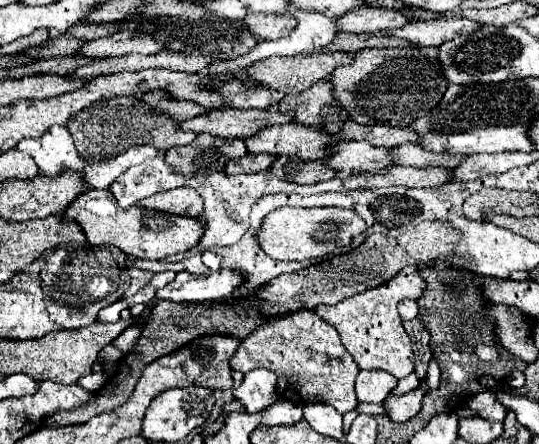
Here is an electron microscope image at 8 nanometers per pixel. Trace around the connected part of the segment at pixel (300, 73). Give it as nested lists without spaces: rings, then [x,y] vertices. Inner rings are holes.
[[[317,53],[311,55],[295,55],[295,57],[269,57],[265,63],[255,63],[247,69],[247,73],[251,75],[251,79],[267,85],[269,89],[281,91],[281,93],[291,93],[291,95],[299,95],[301,91],[313,87],[317,81],[329,77],[329,73],[333,73],[333,69],[351,63],[355,57],[351,53]]]

